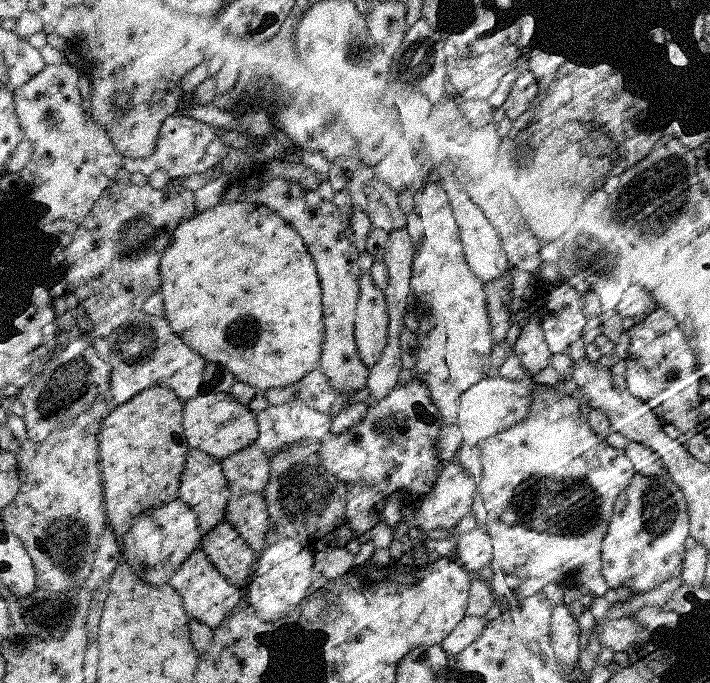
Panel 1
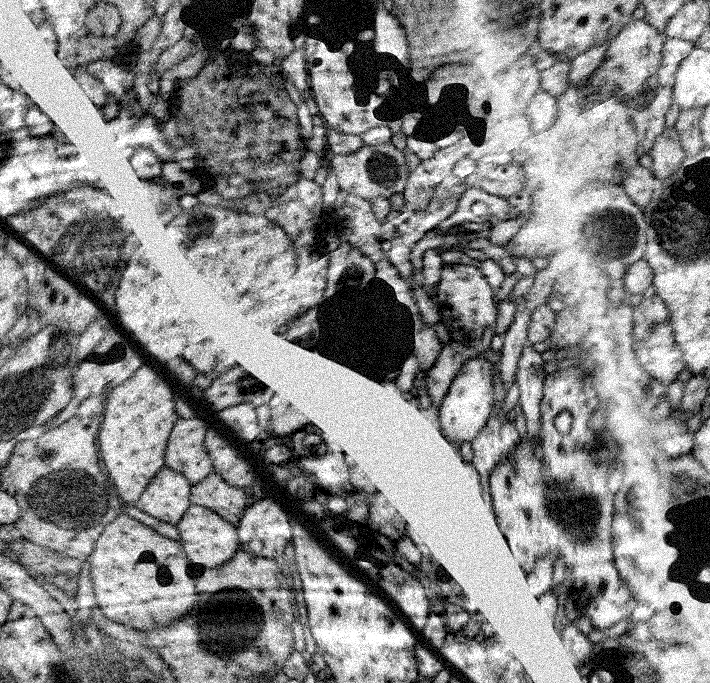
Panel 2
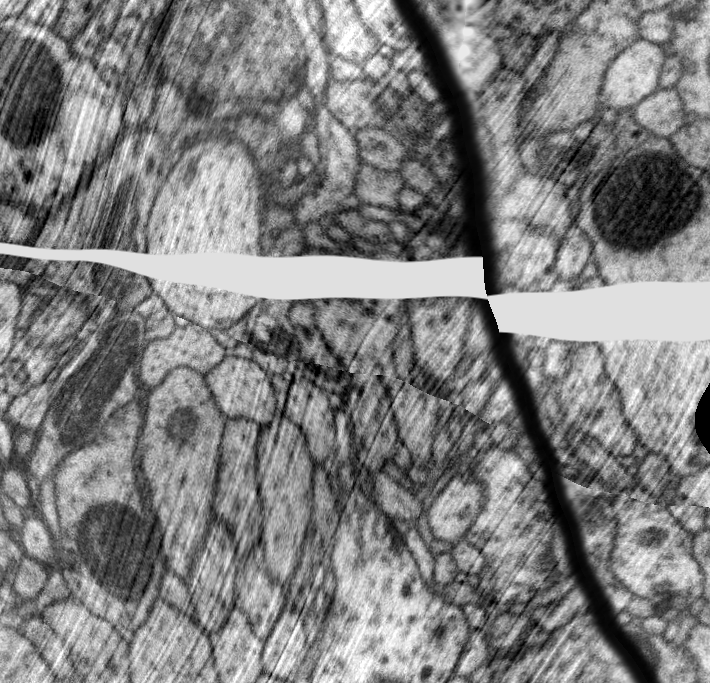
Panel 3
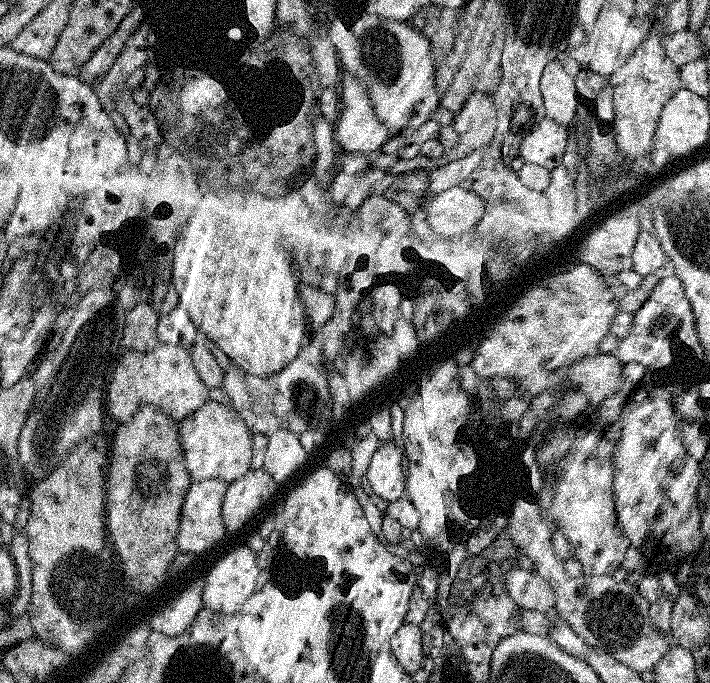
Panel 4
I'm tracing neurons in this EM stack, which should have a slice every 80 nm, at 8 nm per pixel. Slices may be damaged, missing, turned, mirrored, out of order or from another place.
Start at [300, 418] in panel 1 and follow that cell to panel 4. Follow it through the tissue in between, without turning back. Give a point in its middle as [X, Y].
[287, 459]

